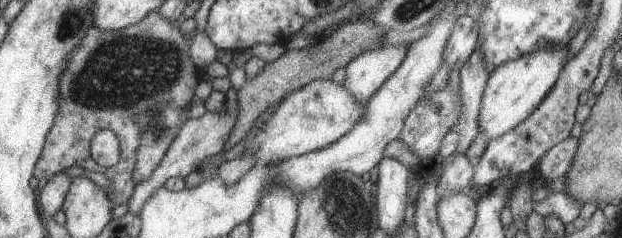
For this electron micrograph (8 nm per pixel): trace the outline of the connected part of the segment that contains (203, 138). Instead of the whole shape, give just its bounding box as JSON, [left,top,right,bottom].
[127,87,238,214]

